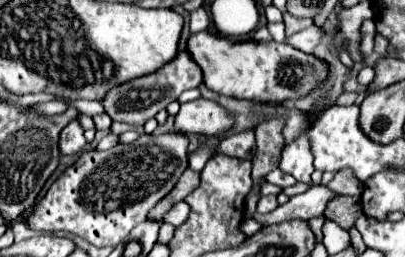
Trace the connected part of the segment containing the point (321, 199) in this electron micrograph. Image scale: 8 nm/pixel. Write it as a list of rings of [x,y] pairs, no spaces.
[[[313,185],[307,193],[291,197],[285,205],[279,205],[273,213],[269,213],[265,217],[261,217],[259,213],[255,213],[255,215],[247,213],[247,217],[253,217],[255,221],[259,221],[263,225],[283,223],[283,221],[291,221],[291,219],[311,219],[311,217],[323,215],[327,203],[335,197],[337,197],[337,193],[331,191],[329,187]]]

